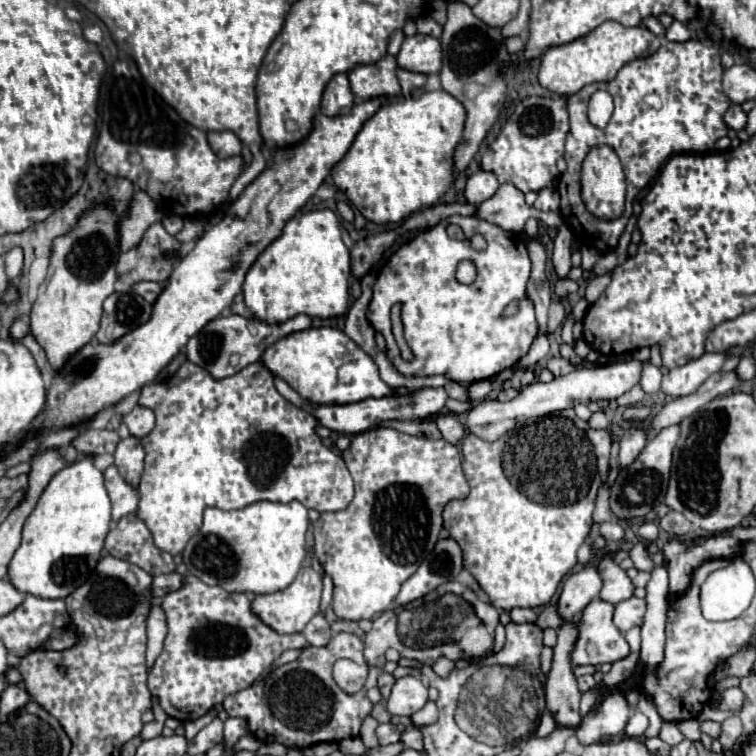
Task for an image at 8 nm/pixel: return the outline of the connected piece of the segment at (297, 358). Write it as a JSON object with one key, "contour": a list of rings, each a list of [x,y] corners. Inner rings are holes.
{"contour":[[[309,327],[291,333],[269,345],[261,361],[275,377],[289,383],[313,405],[349,405],[369,397],[385,397],[391,389],[381,381],[375,361],[343,331],[333,327]]]}

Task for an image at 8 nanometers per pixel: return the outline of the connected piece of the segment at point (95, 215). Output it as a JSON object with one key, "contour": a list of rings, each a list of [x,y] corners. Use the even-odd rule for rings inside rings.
{"contour":[[[99,205],[85,213],[77,227],[63,237],[57,237],[51,251],[51,265],[37,301],[31,309],[31,335],[45,349],[53,371],[89,343],[99,331],[103,301],[113,293],[117,281],[115,263],[119,257],[119,215],[109,207]]]}

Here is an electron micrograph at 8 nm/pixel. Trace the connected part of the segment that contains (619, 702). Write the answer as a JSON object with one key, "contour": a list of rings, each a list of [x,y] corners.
{"contour":[[[613,693],[597,707],[597,711],[589,711],[581,719],[575,735],[581,745],[601,743],[601,739],[619,739],[629,715],[631,711],[627,707],[625,695]]]}

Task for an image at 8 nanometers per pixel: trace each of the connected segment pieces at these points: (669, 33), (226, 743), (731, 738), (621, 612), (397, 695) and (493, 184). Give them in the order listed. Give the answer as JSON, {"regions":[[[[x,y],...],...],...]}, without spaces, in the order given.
{"regions":[[[[673,21],[667,29],[665,29],[665,37],[667,37],[667,41],[679,41],[679,43],[683,43],[683,41],[689,41],[691,39],[691,33],[689,33],[689,29],[685,27],[685,23],[681,23],[681,21]]],[[[229,717],[225,721],[225,737],[223,737],[223,747],[229,751],[235,747],[235,743],[247,735],[249,729],[247,729],[247,723],[245,719],[237,719],[237,717]]],[[[731,715],[729,719],[723,721],[723,733],[721,733],[721,747],[723,747],[723,753],[735,749],[735,745],[739,743],[743,735],[743,725],[741,725],[741,719],[737,715]]],[[[629,597],[615,605],[613,623],[621,633],[627,633],[631,627],[643,623],[643,615],[645,615],[645,599]]],[[[407,675],[395,681],[387,709],[395,717],[411,717],[427,703],[427,687],[415,675]]],[[[477,171],[475,175],[469,177],[467,187],[465,187],[467,203],[479,205],[485,199],[489,199],[497,189],[499,189],[499,181],[497,181],[497,177],[493,173],[489,173],[489,171]]]]}

